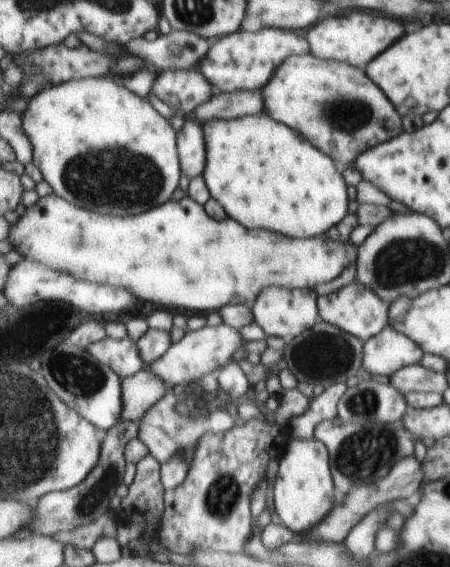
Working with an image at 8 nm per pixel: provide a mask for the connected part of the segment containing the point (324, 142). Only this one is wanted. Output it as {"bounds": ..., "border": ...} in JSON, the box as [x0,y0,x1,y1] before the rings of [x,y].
{"bounds":[194,53,401,167],"border":[[[313,53],[305,56],[291,56],[275,72],[274,79],[262,90],[239,90],[214,94],[207,102],[197,107],[194,119],[203,122],[211,120],[236,119],[245,114],[265,112],[279,122],[295,128],[317,148],[323,148],[327,156],[335,156],[345,167],[351,166],[355,156],[391,140],[401,130],[401,116],[389,104],[382,89],[366,75],[363,69],[336,60],[325,60]]]}

